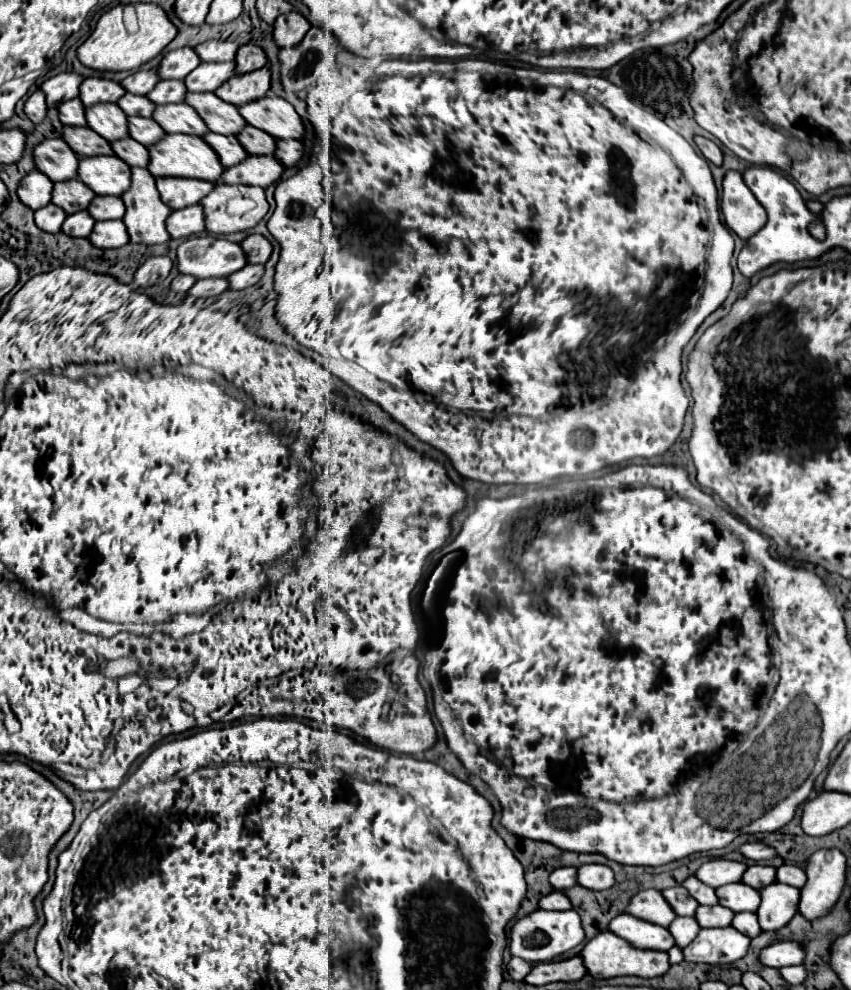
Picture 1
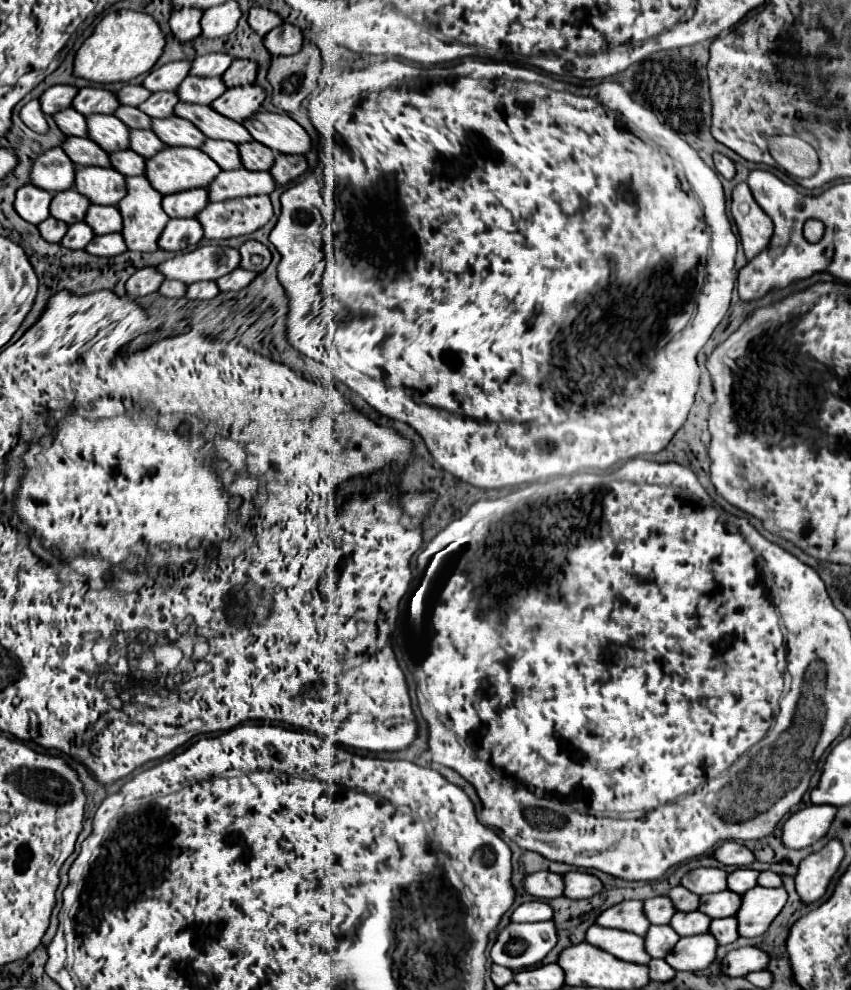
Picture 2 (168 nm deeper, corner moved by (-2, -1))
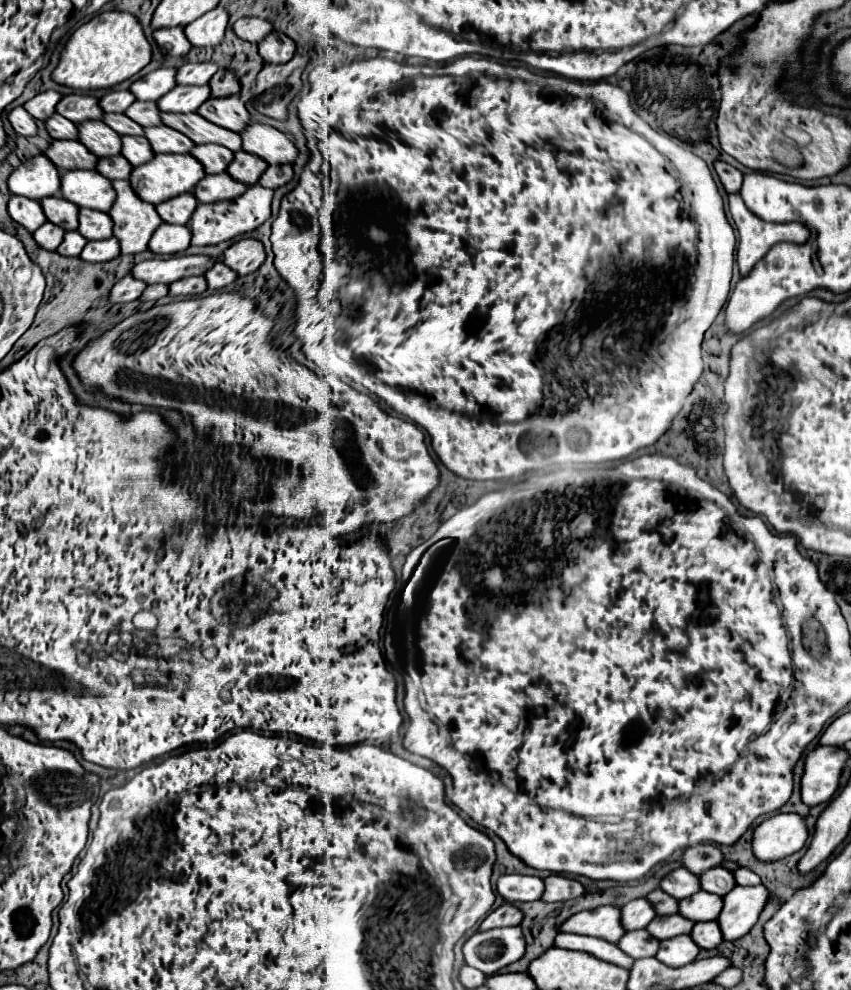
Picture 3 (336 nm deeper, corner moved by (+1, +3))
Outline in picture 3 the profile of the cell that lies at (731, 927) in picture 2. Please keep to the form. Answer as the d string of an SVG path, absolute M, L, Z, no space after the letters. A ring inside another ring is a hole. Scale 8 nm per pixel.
M716 921L696 923L694 929L690 931L690 937L696 941L696 945L700 949L714 949L722 941L722 933L720 933Z

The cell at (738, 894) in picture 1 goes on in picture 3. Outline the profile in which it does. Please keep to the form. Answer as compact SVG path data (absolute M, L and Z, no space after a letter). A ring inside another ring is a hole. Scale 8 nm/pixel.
M706 891L694 893L694 897L686 897L678 905L678 915L698 923L698 921L714 921L722 911L722 897Z

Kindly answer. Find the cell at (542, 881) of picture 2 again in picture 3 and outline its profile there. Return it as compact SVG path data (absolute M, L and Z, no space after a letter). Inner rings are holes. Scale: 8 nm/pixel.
M502 875L496 885L498 895L508 901L536 901L542 897L544 881L532 875Z

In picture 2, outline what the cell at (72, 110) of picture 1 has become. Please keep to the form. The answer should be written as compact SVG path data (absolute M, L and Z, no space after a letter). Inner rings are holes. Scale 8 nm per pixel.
M73 107L63 109L63 111L55 113L53 117L55 117L59 129L61 129L67 137L71 137L71 135L75 135L75 137L87 137L87 121L85 121L85 117L83 117L81 113L77 113Z

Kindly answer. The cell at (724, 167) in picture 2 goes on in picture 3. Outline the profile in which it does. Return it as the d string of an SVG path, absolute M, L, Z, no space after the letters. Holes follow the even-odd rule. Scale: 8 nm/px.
M716 161L714 163L714 169L720 177L720 183L724 185L724 191L730 195L730 193L740 193L740 187L742 187L742 173L738 169L734 169L732 165L728 163L722 163L722 161Z

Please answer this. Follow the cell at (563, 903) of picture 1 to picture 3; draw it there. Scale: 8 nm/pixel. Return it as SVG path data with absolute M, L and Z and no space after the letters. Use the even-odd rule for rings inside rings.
M502 903L498 909L494 909L482 923L480 929L488 931L488 929L496 929L496 927L514 927L522 921L522 911L518 913L518 909L510 903Z

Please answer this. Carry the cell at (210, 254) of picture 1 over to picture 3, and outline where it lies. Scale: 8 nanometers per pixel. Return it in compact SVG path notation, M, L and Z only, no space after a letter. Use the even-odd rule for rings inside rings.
M178 255L170 259L152 259L152 261L142 261L134 265L130 275L134 279L144 281L146 285L154 283L164 283L170 285L178 279L190 277L190 275L204 275L216 261L204 255Z

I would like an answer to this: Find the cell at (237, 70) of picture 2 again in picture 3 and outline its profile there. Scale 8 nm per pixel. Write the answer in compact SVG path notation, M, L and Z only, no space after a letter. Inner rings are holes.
M218 69L218 73L214 73L214 77L210 79L210 89L212 97L230 97L240 91L240 85L234 73L230 73L228 69Z

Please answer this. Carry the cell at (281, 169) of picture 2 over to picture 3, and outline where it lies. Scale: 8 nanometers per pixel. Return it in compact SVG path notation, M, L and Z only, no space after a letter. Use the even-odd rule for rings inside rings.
M272 165L262 173L258 183L262 187L268 187L268 189L278 189L278 187L286 185L290 179L292 179L292 167L290 165Z

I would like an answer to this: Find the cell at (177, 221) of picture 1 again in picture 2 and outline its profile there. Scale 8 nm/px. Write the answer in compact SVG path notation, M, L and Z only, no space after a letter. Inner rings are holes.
M195 217L169 219L169 225L159 237L159 247L167 251L185 251L203 239L201 223Z

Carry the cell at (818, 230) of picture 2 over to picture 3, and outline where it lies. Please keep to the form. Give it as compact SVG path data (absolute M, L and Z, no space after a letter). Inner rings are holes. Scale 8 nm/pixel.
M736 193L736 195L730 195L728 197L730 201L730 213L732 213L732 219L734 219L734 225L738 229L738 247L736 247L736 263L738 263L738 269L740 269L740 275L746 277L752 267L768 253L768 249L778 243L778 241L792 241L792 243L804 243L808 239L808 229L800 223L766 223L762 219L758 219L754 213L750 213L742 201L742 197Z

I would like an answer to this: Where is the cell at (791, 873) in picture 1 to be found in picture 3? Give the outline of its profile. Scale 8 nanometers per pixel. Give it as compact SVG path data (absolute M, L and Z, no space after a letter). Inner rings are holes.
M738 867L732 871L732 875L734 875L736 885L760 885L760 877L756 873L752 873L750 869Z

